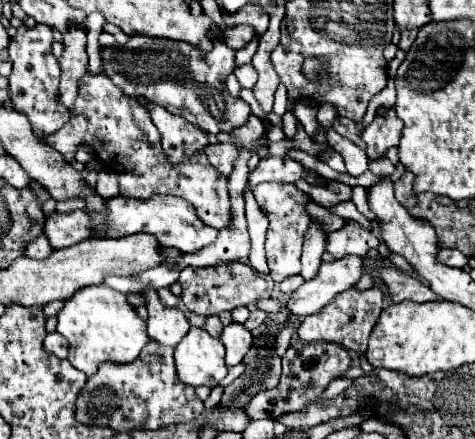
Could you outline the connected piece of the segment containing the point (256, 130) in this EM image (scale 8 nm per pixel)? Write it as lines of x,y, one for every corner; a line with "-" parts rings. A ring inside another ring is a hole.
251,116
251,122
243,124
241,128
235,128
235,130
231,132
233,144
235,144
235,146
247,146
249,142
257,140
257,138
261,136
261,132
263,132
263,122
261,122
257,116

